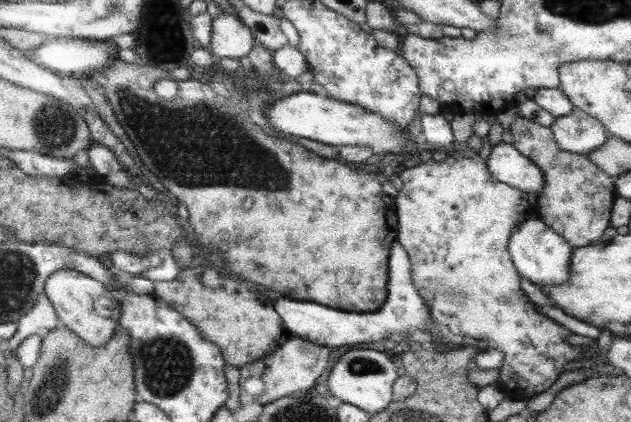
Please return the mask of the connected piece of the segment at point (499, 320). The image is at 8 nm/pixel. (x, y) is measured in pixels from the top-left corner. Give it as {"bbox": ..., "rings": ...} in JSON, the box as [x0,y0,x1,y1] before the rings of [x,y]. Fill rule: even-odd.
{"bbox":[397,149,586,400],"rings":[[[472,149],[454,151],[452,155],[447,155],[443,162],[433,159],[427,160],[419,165],[405,169],[399,175],[403,179],[403,189],[397,195],[397,199],[399,199],[399,243],[401,243],[401,246],[407,247],[407,251],[411,251],[415,287],[418,288],[431,311],[433,329],[431,329],[430,333],[430,349],[439,353],[449,353],[449,351],[465,347],[475,347],[480,353],[497,349],[497,351],[503,353],[503,364],[498,367],[500,373],[498,383],[502,386],[507,398],[529,400],[531,397],[533,398],[535,395],[547,391],[559,379],[559,375],[563,374],[565,364],[569,363],[569,361],[575,361],[575,359],[581,359],[586,355],[586,350],[581,346],[569,344],[567,339],[574,333],[561,326],[559,322],[543,314],[542,311],[537,310],[535,304],[521,288],[521,276],[519,275],[518,268],[514,266],[513,257],[510,255],[509,243],[515,231],[521,227],[523,221],[532,213],[533,207],[527,201],[527,194],[493,178],[486,161],[479,156],[477,151]]]}

